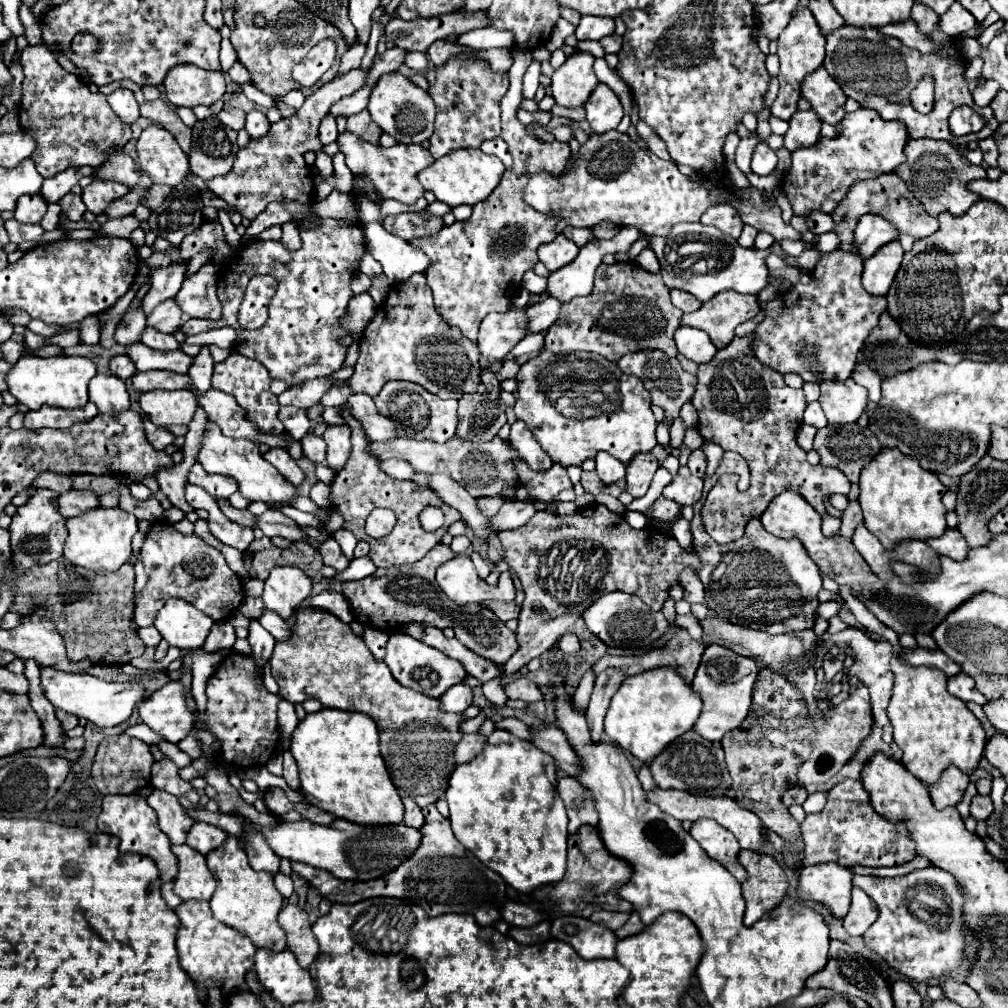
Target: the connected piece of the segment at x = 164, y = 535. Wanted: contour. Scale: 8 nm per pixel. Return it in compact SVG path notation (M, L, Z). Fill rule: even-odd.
M154 521L146 541L140 549L140 561L148 573L148 583L136 603L134 619L138 627L148 627L154 623L156 613L172 597L192 603L196 609L204 611L214 621L226 621L244 601L242 579L226 565L224 555L210 547L198 535L182 535L166 521Z

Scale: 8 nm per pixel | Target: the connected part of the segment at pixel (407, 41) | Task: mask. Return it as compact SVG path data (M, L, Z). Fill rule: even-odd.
M460 11L432 17L432 19L412 19L404 21L400 17L392 17L384 29L384 37L392 39L398 47L408 49L408 51L422 51L436 41L436 39L446 39L450 35L462 35L466 31L486 27L488 25L488 15L462 15Z

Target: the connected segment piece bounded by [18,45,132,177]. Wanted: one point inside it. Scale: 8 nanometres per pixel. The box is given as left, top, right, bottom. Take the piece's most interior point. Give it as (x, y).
(72, 126)

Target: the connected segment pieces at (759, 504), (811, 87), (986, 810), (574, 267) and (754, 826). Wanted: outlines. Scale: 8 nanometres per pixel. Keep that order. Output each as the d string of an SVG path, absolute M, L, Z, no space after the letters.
M754 333L734 337L732 343L728 343L724 349L718 349L710 363L698 367L698 387L692 399L700 417L700 435L716 441L724 451L744 455L750 467L748 491L737 490L738 475L724 474L708 491L704 501L704 529L716 543L722 545L740 539L740 535L744 535L746 521L752 515L760 517L768 503L784 489L800 493L820 515L826 513L826 495L848 495L850 491L850 481L844 473L834 467L810 465L806 461L806 451L796 443L796 429L800 427L802 413L806 409L804 391L788 387L778 371L764 367L764 363L752 355L752 335Z
M824 67L816 69L802 81L802 97L812 103L816 115L820 115L820 119L826 123L838 125L846 115L846 95L840 91L840 85L824 71Z
M976 795L970 805L970 815L976 821L984 821L992 813L992 799L988 795Z
M633 226L621 227L618 234L612 239L592 239L588 241L586 245L582 245L578 257L568 265L568 267L562 267L560 271L556 273L550 273L548 277L548 293L564 303L568 303L570 299L574 297L582 297L582 295L588 295L594 287L594 273L596 269L600 267L604 255L610 255L610 253L618 253L618 251L628 251L630 245L632 245L640 237L640 231Z
M656 787L654 791L648 793L648 801L656 803L664 813L672 815L678 821L686 821L686 819L688 821L698 821L698 819L714 819L714 821L718 821L722 827L726 827L728 831L734 833L734 837L738 839L742 849L760 851L762 845L768 841L766 827L760 823L760 819L752 811L740 807L736 803L736 799L730 799L730 797L708 797L708 795L690 795L686 791L676 791L676 789L664 791L664 789Z

